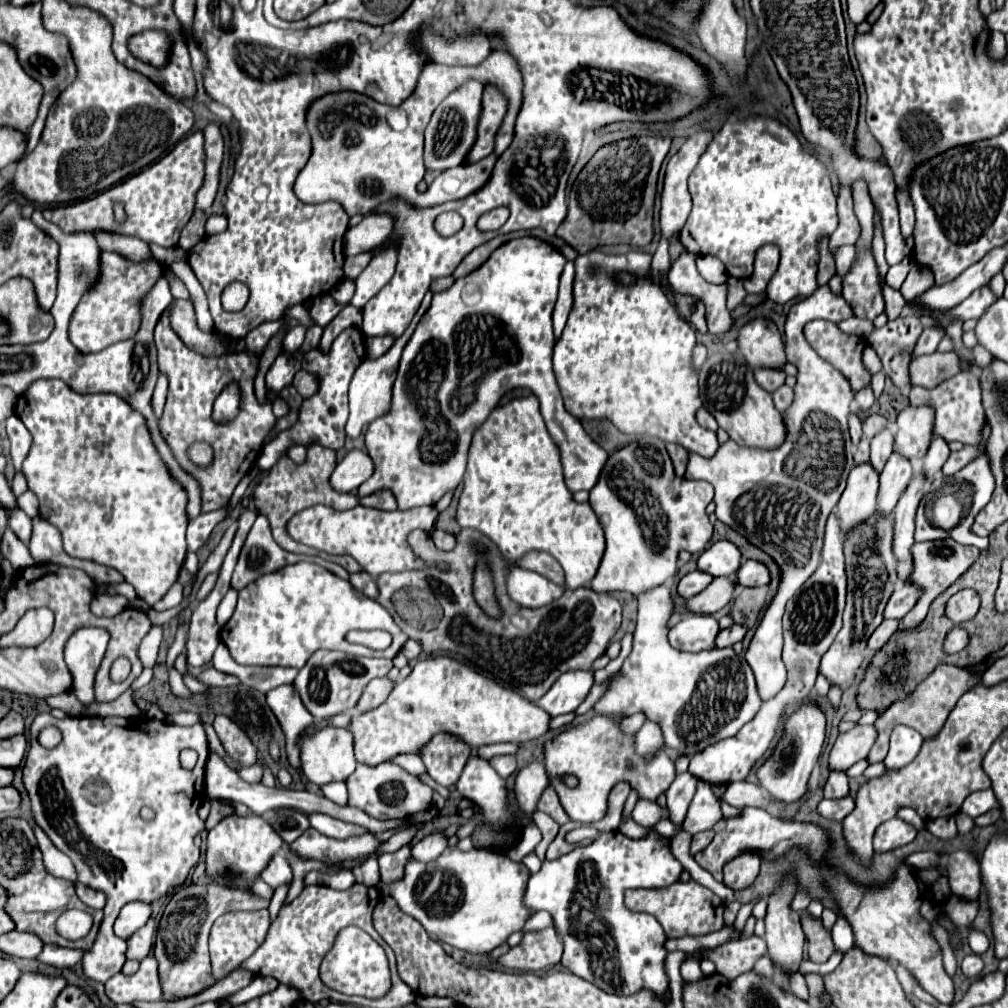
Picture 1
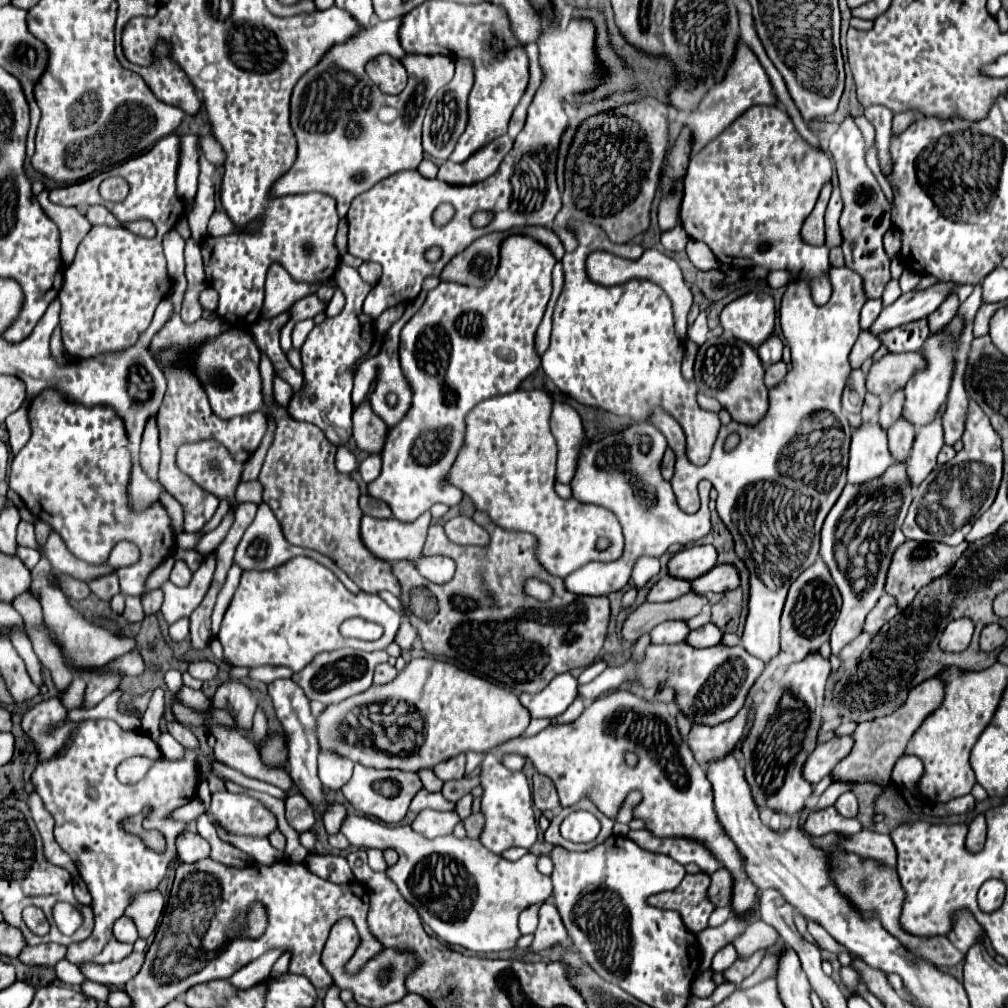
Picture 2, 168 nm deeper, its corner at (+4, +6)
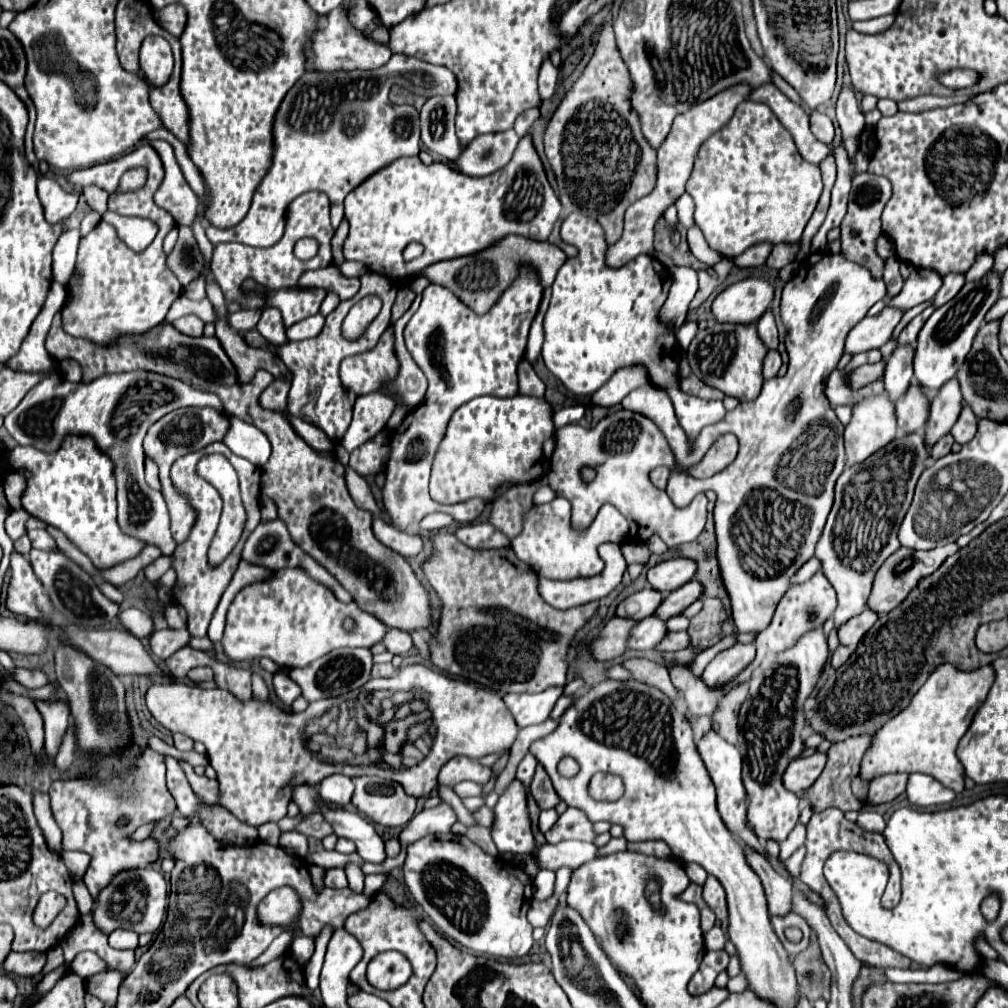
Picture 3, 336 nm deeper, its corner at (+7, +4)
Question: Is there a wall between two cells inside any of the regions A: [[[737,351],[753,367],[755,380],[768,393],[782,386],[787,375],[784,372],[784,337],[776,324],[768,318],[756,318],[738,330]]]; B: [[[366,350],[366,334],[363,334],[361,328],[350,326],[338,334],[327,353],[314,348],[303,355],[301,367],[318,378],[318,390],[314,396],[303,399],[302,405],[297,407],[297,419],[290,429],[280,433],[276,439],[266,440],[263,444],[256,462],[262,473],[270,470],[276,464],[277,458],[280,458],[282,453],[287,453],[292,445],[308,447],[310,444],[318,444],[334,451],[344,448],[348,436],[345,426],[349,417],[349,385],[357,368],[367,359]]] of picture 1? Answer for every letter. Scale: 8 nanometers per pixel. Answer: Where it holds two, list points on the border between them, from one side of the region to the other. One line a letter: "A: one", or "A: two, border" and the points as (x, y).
A: two, border (753, 368), (756, 366), (782, 368)
B: one

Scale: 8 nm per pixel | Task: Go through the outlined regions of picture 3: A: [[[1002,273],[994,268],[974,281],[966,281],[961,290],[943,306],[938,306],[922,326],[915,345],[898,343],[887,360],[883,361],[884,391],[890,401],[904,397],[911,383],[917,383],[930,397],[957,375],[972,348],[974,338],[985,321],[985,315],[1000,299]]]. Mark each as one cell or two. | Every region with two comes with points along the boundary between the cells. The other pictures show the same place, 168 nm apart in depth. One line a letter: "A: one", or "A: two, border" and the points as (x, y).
A: two, border (915, 345), (913, 347), (913, 381)

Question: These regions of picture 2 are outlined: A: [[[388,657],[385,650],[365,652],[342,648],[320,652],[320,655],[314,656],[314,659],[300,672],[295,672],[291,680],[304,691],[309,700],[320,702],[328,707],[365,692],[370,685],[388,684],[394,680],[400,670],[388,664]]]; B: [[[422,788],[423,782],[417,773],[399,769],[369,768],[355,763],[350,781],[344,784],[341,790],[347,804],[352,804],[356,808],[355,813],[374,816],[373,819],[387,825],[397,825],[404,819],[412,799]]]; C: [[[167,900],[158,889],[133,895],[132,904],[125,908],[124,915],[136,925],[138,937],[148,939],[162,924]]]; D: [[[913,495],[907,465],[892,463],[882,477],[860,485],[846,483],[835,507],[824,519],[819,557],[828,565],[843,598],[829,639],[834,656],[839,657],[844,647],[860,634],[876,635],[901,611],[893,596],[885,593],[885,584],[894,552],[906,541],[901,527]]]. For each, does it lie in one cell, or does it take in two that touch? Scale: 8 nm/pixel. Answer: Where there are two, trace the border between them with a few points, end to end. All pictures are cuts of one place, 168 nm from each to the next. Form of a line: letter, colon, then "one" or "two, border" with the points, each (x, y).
A: two, border (387, 662), (381, 662), (373, 670), (373, 684)
B: one
C: one
D: two, border (884, 592), (867, 614), (863, 623), (863, 632)

